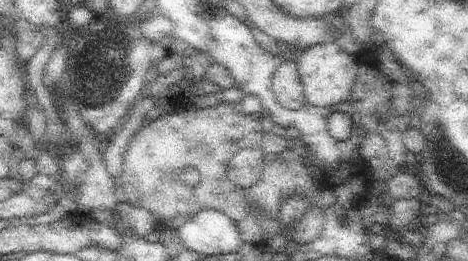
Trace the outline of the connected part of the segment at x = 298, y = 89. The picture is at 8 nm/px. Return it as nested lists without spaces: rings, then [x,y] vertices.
[[[295,61],[280,62],[275,70],[272,84],[274,96],[287,109],[298,110],[308,103]]]

